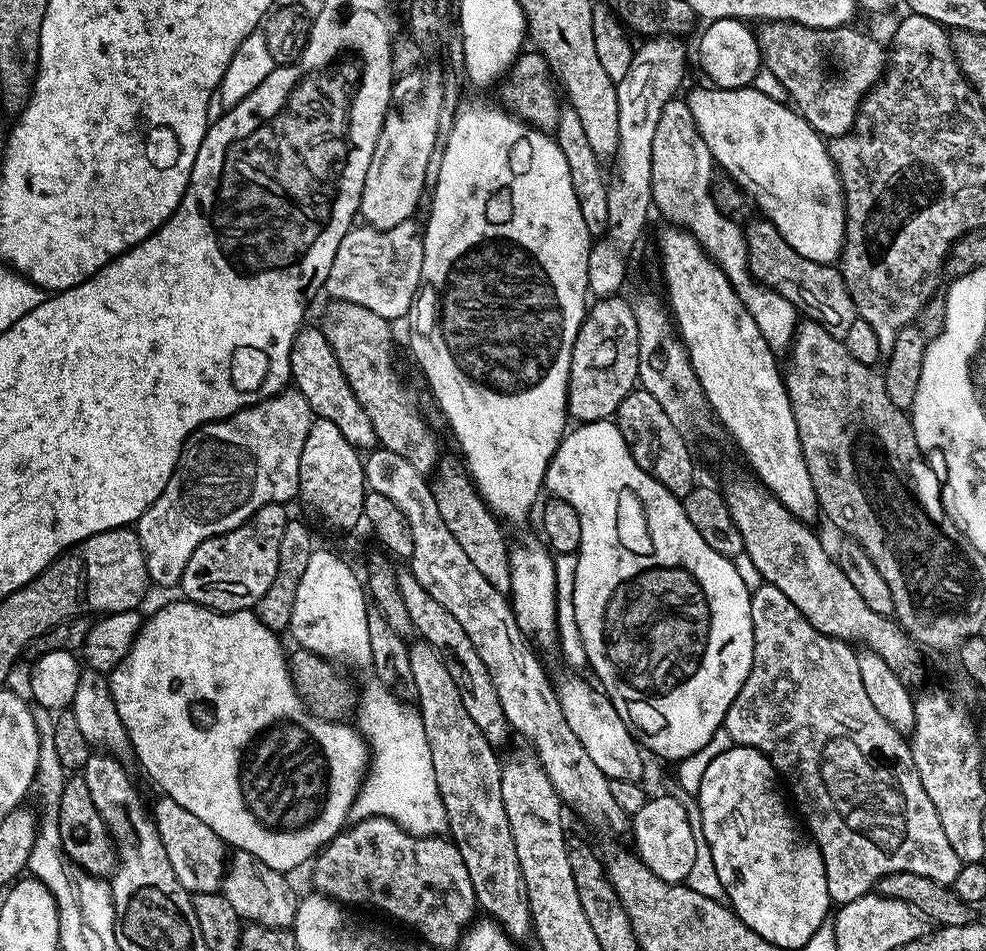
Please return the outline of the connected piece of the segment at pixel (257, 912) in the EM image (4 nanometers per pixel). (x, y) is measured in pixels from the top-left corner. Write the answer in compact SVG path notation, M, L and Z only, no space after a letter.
M236 850L227 861L222 891L226 902L230 902L234 910L238 910L241 921L271 928L291 929L296 921L301 897L296 896L296 888L288 880L291 879L285 873L266 866L266 862L262 862L254 854Z

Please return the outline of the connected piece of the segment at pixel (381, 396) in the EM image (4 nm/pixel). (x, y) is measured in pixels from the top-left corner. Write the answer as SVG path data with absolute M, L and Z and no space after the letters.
M332 300L329 305L322 323L324 337L330 342L330 350L334 350L338 366L342 366L354 396L362 402L362 410L370 417L379 447L394 450L394 454L406 458L414 470L431 473L442 456L440 444L436 441L435 430L424 421L411 390L404 385L392 361L393 325L354 302Z

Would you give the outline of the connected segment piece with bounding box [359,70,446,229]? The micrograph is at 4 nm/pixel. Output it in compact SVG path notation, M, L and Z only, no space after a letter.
M432 71L420 90L420 96L409 110L394 110L384 117L360 199L359 215L367 225L376 229L390 229L415 215L418 200L425 188L429 155L437 137L445 79L440 71Z

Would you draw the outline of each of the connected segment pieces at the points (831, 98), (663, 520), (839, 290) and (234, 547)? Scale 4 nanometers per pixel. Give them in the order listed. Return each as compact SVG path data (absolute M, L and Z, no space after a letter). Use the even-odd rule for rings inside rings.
M766 20L755 29L758 46L763 56L763 67L782 82L788 91L788 100L794 105L800 116L813 127L818 135L831 138L849 132L854 126L860 104L872 87L879 82L886 67L886 48L872 36L859 32L856 26L842 28L811 28L789 20ZM830 51L840 63L840 76L833 80L824 80L824 52Z
M611 419L600 420L596 424L580 424L573 427L560 441L558 450L553 454L550 466L544 475L544 488L555 499L570 502L574 510L578 510L578 518L582 522L582 542L577 556L577 573L574 579L574 611L578 622L582 643L586 648L587 667L596 671L595 679L605 696L618 710L621 718L627 721L637 740L649 753L661 756L664 760L679 762L702 750L716 731L724 727L724 719L738 698L738 690L742 690L742 682L750 674L750 666L754 662L754 630L750 622L750 602L752 593L748 592L741 575L735 569L733 561L727 560L718 550L714 550L694 530L694 522L686 518L686 510L681 497L675 496L666 486L662 486L630 454L626 446L626 438L622 438L622 430Z
M765 218L756 219L749 219L744 228L752 277L759 284L765 284L770 290L782 294L782 298L786 298L786 302L793 304L807 319L830 330L834 338L843 340L846 330L850 330L850 325L858 317L839 267L802 258L802 254L798 254L798 250L794 250L794 246L790 246L786 238L782 238L782 234L778 234L771 221Z
M282 504L262 506L251 521L240 528L210 538L190 554L186 570L178 588L193 604L213 608L216 612L243 612L255 609L256 603L266 594L278 570L278 542L282 530L289 522L289 509Z

